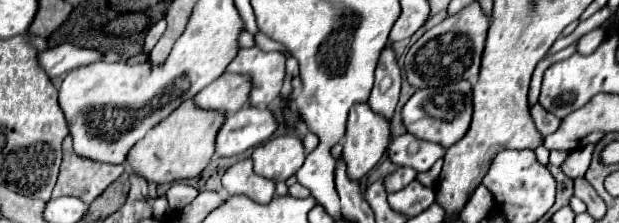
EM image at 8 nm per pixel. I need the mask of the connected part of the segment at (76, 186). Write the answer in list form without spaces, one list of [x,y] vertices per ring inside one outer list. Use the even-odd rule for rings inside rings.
[[[71,137],[63,141],[63,163],[57,185],[53,189],[53,197],[71,195],[83,199],[83,203],[91,203],[99,197],[107,185],[111,185],[123,173],[123,165],[107,165],[83,159],[73,153]]]

